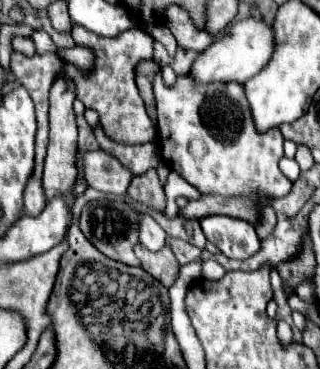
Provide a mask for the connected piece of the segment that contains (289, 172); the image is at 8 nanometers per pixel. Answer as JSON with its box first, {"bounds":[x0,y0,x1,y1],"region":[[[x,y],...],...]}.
{"bounds":[280,158,300,180],"region":[[[282,158],[282,160],[280,160],[280,170],[282,170],[282,174],[284,174],[286,178],[290,178],[290,180],[296,180],[296,178],[300,176],[300,168],[298,168],[296,160],[290,160],[290,158]]]}

